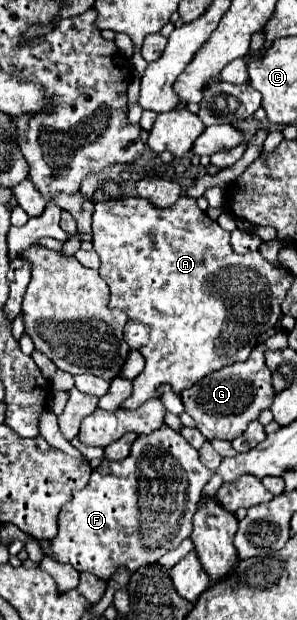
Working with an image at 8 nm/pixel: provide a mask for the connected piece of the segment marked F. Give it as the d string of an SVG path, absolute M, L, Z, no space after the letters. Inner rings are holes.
M162 424L150 434L142 434L132 442L128 458L120 462L104 460L92 472L84 490L76 490L74 498L62 506L58 518L58 534L50 540L50 548L56 562L72 564L78 572L90 572L100 580L110 580L120 568L130 572L154 564L166 552L178 548L178 544L192 532L192 516L212 472L198 460L198 450L190 446L180 432Z

